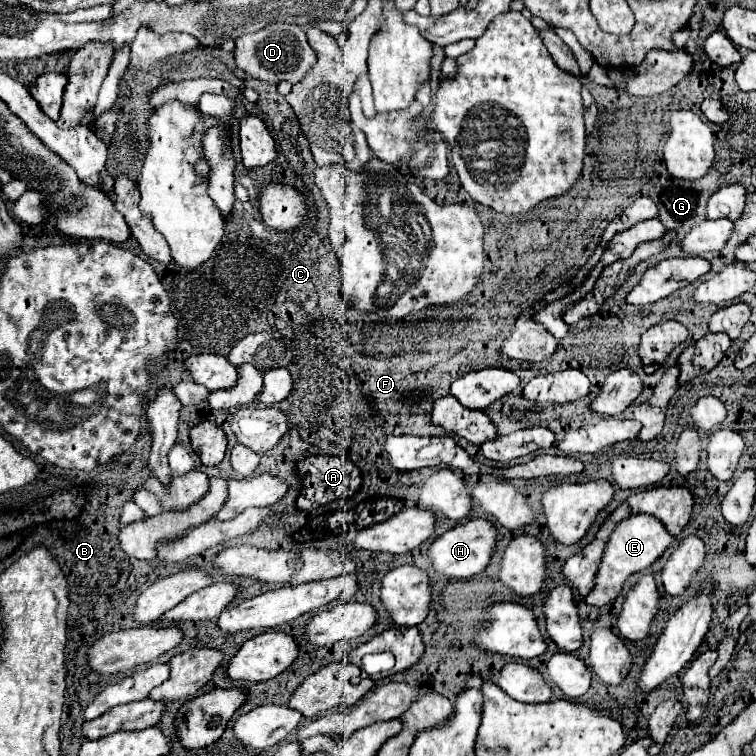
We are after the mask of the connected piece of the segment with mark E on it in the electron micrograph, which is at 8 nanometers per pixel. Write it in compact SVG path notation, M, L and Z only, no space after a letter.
M636 514L636 516L628 516L626 520L618 522L610 534L604 554L600 558L600 566L594 576L594 588L584 598L584 602L590 606L610 604L616 598L616 594L620 592L626 576L630 576L632 572L646 570L658 556L664 554L664 550L670 546L670 542L672 542L672 536L666 532L666 528L654 516Z

